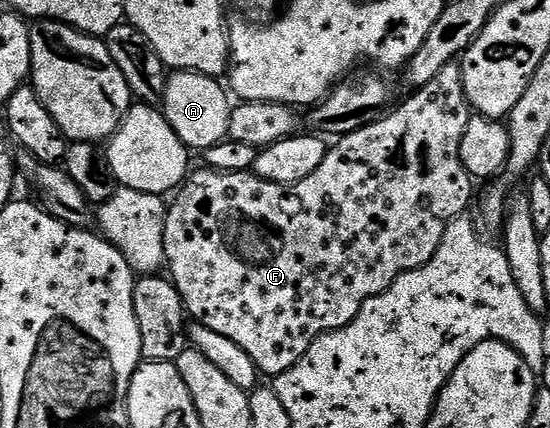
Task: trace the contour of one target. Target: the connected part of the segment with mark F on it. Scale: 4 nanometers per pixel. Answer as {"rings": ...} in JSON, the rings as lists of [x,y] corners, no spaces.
{"rings":[[[453,63],[442,67],[426,87],[415,90],[397,107],[393,113],[385,112],[381,121],[373,125],[361,124],[352,133],[345,133],[335,146],[329,148],[328,154],[318,163],[318,171],[306,175],[298,183],[283,185],[270,183],[256,176],[255,172],[224,173],[221,169],[200,167],[193,172],[171,198],[166,215],[166,235],[164,236],[164,259],[170,280],[175,285],[178,295],[184,301],[187,316],[197,325],[210,327],[210,331],[218,331],[218,335],[226,335],[226,339],[238,343],[250,359],[254,359],[256,368],[265,378],[274,379],[288,369],[293,369],[310,351],[310,347],[323,333],[332,333],[351,323],[358,311],[371,297],[377,297],[382,291],[389,289],[406,271],[417,269],[420,265],[430,263],[434,251],[442,243],[442,235],[455,217],[461,216],[464,209],[472,201],[472,185],[474,179],[466,171],[462,163],[460,148],[462,147],[462,131],[466,131],[466,123],[474,115],[468,104],[466,91],[462,83],[462,71],[459,64]]]}

